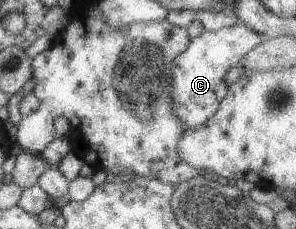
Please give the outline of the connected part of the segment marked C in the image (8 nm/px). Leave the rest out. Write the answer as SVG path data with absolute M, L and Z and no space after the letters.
M237 22L216 31L205 30L201 36L190 40L189 46L175 58L173 66L175 102L179 106L181 120L185 120L187 128L203 126L211 116L215 116L223 98L227 96L227 71L236 66L245 54L249 54L255 46L267 39L265 35L257 34L253 29Z

